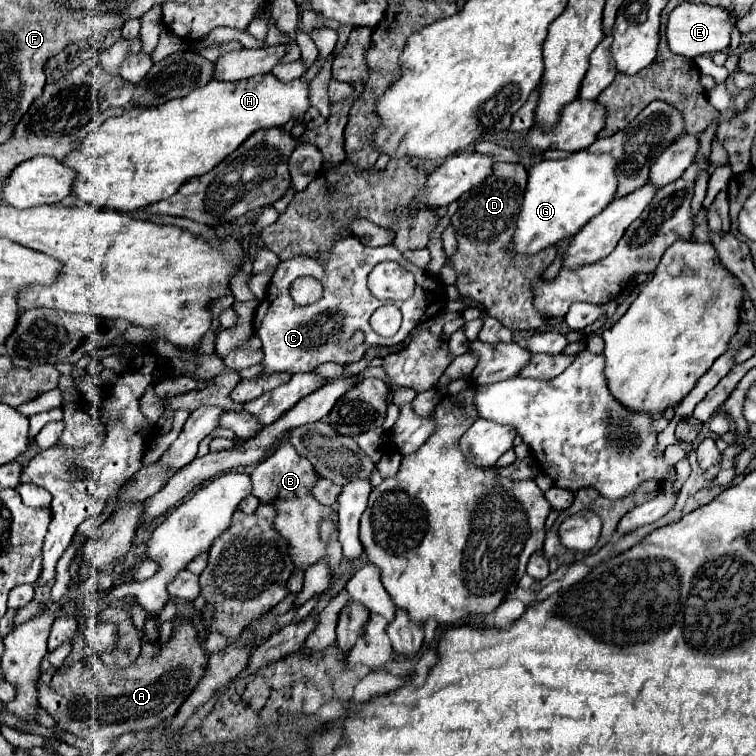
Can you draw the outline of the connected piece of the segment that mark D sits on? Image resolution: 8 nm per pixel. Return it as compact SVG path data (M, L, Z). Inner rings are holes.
M496 163L492 167L492 175L458 199L458 211L450 217L458 241L458 247L450 257L450 265L458 277L456 289L460 297L458 301L448 301L448 311L462 313L468 307L464 301L468 297L474 303L484 305L488 315L498 319L504 327L536 329L548 325L548 317L544 313L536 313L536 307L532 305L530 287L532 281L536 281L536 277L556 259L556 247L548 247L536 255L512 255L506 251L516 229L526 179L528 173L524 165Z

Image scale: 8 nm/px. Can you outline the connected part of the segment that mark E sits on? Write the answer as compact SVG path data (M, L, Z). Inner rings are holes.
M682 3L668 15L666 39L668 39L668 47L672 53L694 59L694 57L704 55L704 53L724 51L730 45L732 27L734 27L734 21L730 19L728 11L724 11L722 7Z

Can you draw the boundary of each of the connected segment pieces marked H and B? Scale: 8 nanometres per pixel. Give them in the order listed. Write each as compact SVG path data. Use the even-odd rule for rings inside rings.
M272 73L256 75L242 81L210 81L202 89L192 89L186 97L176 101L166 101L160 107L136 107L124 111L120 117L110 117L100 125L98 131L90 133L80 147L68 153L62 163L74 169L76 179L72 183L72 195L80 201L114 209L120 213L144 209L150 203L172 197L182 183L192 177L200 177L214 169L226 155L238 149L256 129L284 127L292 117L300 119L308 111L308 83L294 79L282 83Z
M282 443L270 457L266 457L264 461L260 461L254 467L250 477L252 477L252 483L254 483L252 495L258 497L260 503L270 503L276 509L274 527L288 541L292 565L296 569L306 571L308 567L316 565L318 561L328 563L330 575L332 575L332 585L326 591L326 597L338 595L346 587L348 579L354 575L354 565L352 565L350 559L346 559L342 555L342 549L340 549L340 543L338 543L338 525L332 531L330 539L324 541L320 537L320 523L324 519L328 519L330 515L334 515L334 509L320 505L312 497L312 485L316 485L316 481L320 479L316 469L312 469L312 463L308 459L300 457L290 443Z

